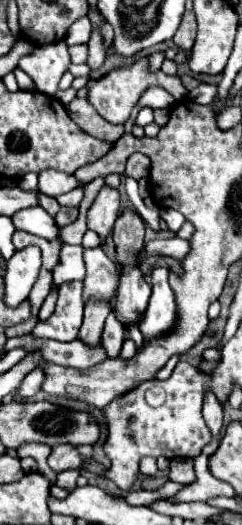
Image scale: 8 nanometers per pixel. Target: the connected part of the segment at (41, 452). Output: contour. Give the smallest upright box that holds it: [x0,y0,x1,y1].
[19,444,57,483]

